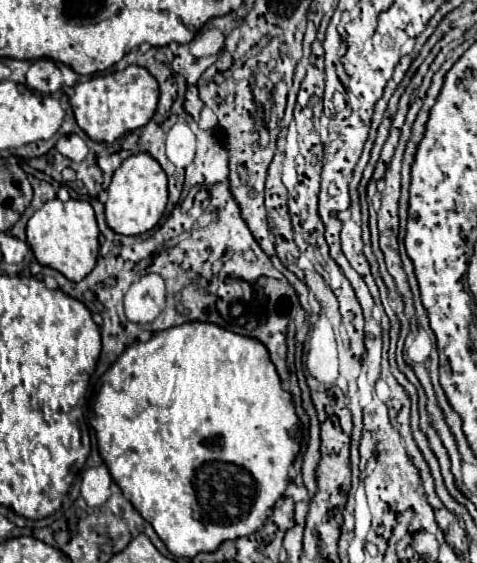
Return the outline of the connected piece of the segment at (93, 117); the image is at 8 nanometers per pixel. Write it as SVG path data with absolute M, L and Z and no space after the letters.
M128 66L122 72L108 76L92 76L86 82L74 86L74 96L70 98L78 126L94 142L114 142L116 138L142 128L150 122L158 104L158 82L142 66Z

